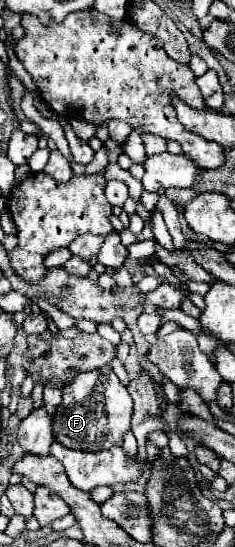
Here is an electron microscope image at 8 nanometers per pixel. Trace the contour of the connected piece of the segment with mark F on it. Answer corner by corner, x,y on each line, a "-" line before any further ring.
110,368
78,374
72,384
64,386
64,402
54,412
54,436
66,448
98,452
114,444
122,444
122,436
130,430
132,400
126,386

